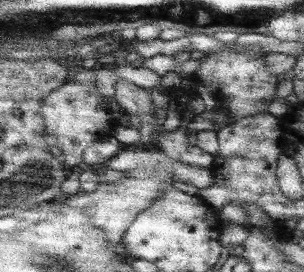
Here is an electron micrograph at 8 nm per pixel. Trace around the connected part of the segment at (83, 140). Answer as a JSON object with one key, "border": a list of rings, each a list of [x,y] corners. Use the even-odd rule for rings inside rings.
{"border":[[[87,70],[87,72],[79,72],[75,74],[67,84],[63,84],[61,88],[57,88],[55,92],[47,94],[47,98],[43,100],[41,106],[41,114],[45,118],[45,128],[51,136],[57,138],[59,150],[63,150],[63,164],[67,172],[77,172],[83,170],[83,152],[113,136],[113,130],[117,126],[121,126],[111,112],[111,104],[117,102],[115,96],[105,96],[99,86],[97,86],[97,70]]]}

